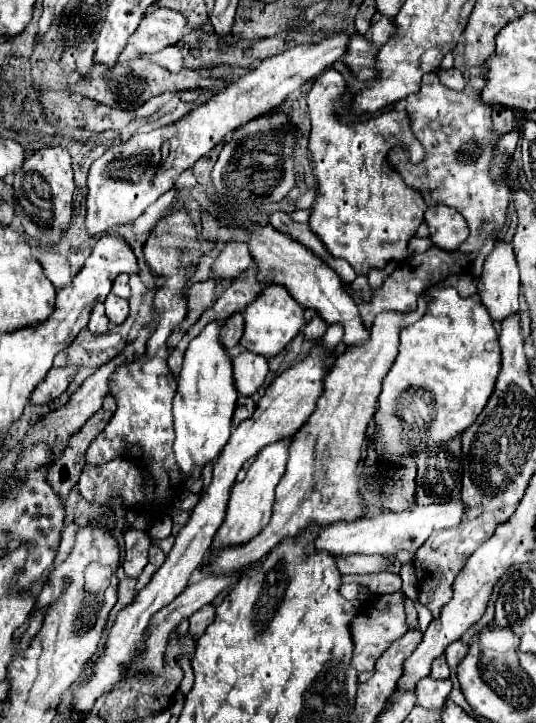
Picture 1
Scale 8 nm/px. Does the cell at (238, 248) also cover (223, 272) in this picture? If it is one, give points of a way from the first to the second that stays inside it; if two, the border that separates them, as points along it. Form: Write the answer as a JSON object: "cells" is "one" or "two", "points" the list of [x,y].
{"cells":"one","points":[[236,261]]}

